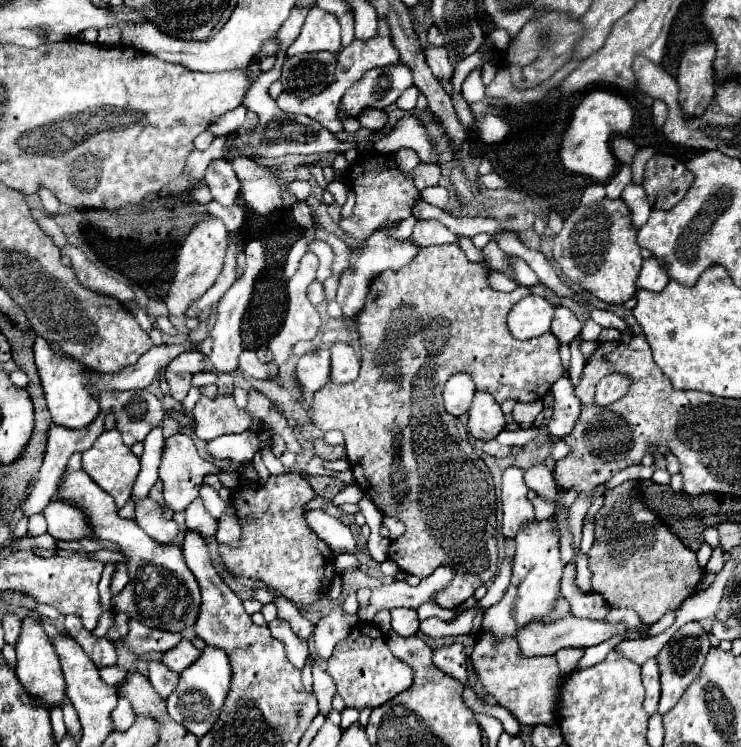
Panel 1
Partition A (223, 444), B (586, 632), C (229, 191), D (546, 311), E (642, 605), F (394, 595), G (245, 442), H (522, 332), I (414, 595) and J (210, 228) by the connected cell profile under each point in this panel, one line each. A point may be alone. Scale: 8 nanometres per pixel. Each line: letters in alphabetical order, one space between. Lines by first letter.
A G
B
C
D H
E
F I
J

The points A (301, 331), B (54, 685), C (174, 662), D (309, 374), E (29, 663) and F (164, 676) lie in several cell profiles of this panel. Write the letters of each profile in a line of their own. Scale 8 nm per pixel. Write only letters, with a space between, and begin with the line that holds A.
A
B E
C
D
F

